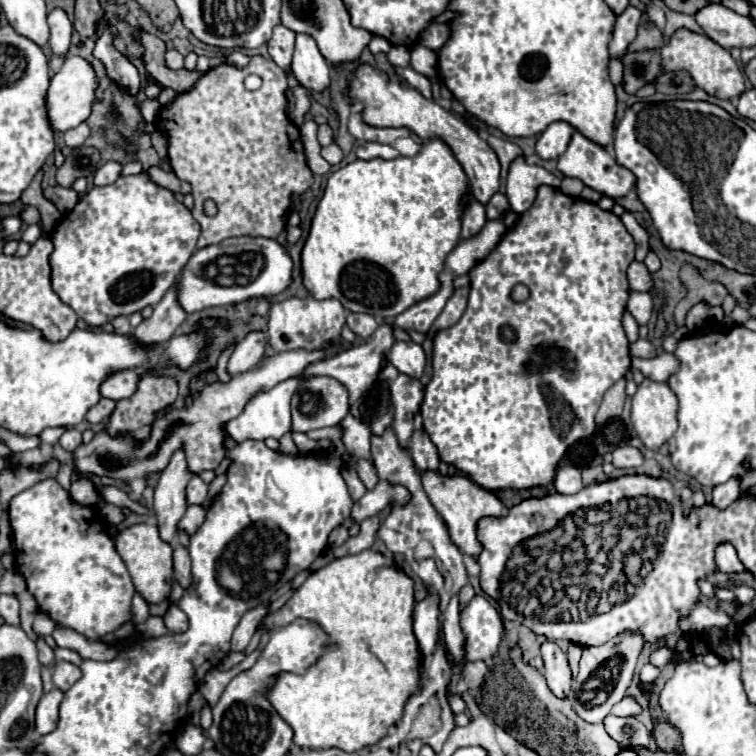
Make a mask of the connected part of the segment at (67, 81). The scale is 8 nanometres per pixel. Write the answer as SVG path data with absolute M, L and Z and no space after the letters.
M66 57L60 71L54 75L54 79L50 81L50 87L48 87L46 107L48 107L48 117L50 117L52 129L68 131L68 129L84 123L92 113L96 89L98 89L98 79L96 79L96 71L90 65L90 61L86 61L84 57Z

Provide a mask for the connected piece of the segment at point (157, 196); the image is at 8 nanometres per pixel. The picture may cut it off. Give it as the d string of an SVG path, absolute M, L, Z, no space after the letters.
M146 173L120 177L112 185L90 189L58 223L50 237L54 243L54 251L50 255L52 287L58 297L90 327L100 327L118 315L130 315L134 311L142 311L146 305L158 303L196 251L198 237L200 225L172 191L158 187Z

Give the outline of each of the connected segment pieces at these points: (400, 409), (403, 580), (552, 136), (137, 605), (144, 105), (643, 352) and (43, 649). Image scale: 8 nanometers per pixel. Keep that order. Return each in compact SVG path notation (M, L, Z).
M398 375L396 381L390 383L390 397L394 405L394 435L400 447L408 447L410 437L414 433L414 415L420 409L424 387L418 379L410 379L408 375Z
M372 549L334 559L326 567L314 571L282 609L268 613L262 619L262 627L266 631L284 627L294 619L306 619L318 623L330 639L328 651L322 655L322 659L318 659L318 663L314 663L314 667L308 667L302 675L278 673L274 685L266 693L266 699L270 699L278 715L292 727L292 741L298 747L338 747L342 751L360 751L362 747L374 745L396 721L400 721L406 699L418 691L422 659L412 633L414 581L392 563L392 557Z
M556 121L552 123L536 141L536 153L542 157L542 159L558 159L568 143L570 143L570 137L576 129L564 121Z
M136 595L132 599L132 623L134 625L140 625L146 619L148 619L148 603L140 595Z
M142 101L142 103L138 103L138 111L146 123L152 123L156 119L156 113L160 111L160 103L158 101Z
M636 339L634 343L630 343L628 349L630 349L632 357L644 357L644 359L648 359L648 357L656 355L656 351L654 351L654 347L652 347L652 343L648 339Z
M42 637L36 639L36 647L38 647L38 659L42 665L52 665L54 663L54 651L46 645L46 641Z

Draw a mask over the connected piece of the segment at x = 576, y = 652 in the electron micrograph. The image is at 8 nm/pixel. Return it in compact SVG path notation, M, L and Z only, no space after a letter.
M570 643L570 645L568 645L566 655L568 655L568 663L570 663L573 678L578 674L580 653L582 653L582 647L580 647L580 645L576 645L576 643Z

